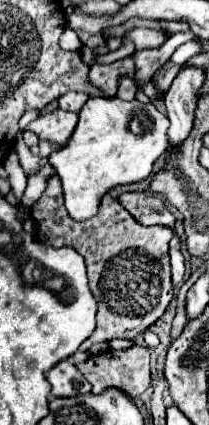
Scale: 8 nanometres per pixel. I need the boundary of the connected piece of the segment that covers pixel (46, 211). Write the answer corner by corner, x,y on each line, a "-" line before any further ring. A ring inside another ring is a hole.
57,176
49,180
43,196
31,206
31,220
35,222
35,238
41,244
73,246
85,258
89,286
97,296
99,312
95,332
79,350
89,350
97,342
115,338
133,340
163,316
169,302
173,300
167,254
173,230
165,226
141,226
109,194
103,198
97,216
85,222
77,222
65,210
61,182

